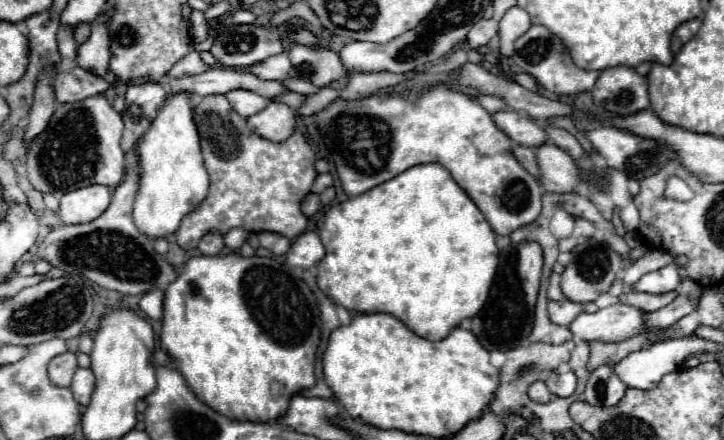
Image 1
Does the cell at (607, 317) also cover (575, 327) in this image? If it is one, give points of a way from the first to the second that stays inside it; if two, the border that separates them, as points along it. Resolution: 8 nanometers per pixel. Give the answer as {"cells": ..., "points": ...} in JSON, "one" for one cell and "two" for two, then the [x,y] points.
{"cells":"one","points":[[591,321]]}

